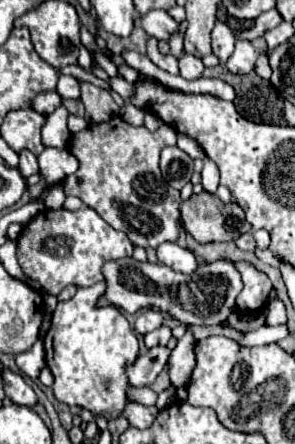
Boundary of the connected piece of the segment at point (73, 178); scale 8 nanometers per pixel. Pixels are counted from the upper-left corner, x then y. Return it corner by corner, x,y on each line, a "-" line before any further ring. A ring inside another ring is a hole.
115,117
113,121
89,125
85,131
75,133
69,141
71,153
79,159
81,167
65,179
65,195
79,197
87,207
95,209
99,217
103,217
113,229
123,231
133,245
139,247
157,247
163,241
175,241
179,235
177,219
179,219
179,191
173,187
167,187
163,181
163,175
159,171
159,153
167,145
175,145
177,131
171,125
161,125
155,133
147,131
145,127
133,127
125,123
121,117

